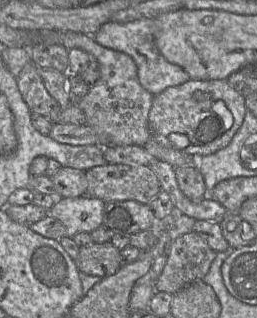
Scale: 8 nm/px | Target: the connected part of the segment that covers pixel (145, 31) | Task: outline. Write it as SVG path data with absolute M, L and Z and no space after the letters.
M139 19L127 23L109 20L98 29L93 37L104 47L130 55L136 63L140 84L153 95L161 93L168 87L181 85L191 79L184 69L167 61L157 49L154 39L153 19Z

